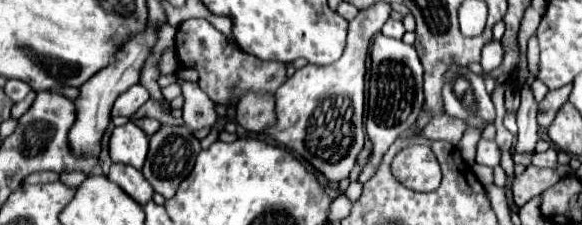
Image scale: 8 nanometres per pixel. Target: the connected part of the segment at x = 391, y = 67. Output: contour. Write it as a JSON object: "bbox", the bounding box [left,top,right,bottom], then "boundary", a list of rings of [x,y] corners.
{"bbox":[359,34,423,184],"boundary":[[[383,34],[373,38],[371,46],[371,78],[369,78],[369,108],[365,118],[365,130],[373,144],[373,154],[363,166],[359,180],[365,184],[379,168],[383,152],[395,142],[395,138],[417,122],[423,108],[423,66],[417,50],[403,40],[395,40]]]}

